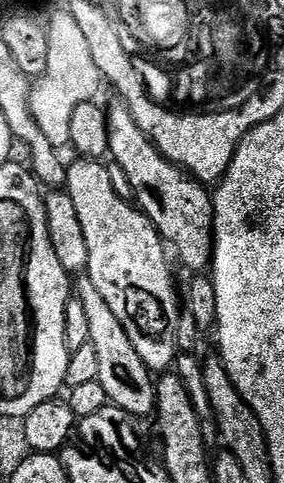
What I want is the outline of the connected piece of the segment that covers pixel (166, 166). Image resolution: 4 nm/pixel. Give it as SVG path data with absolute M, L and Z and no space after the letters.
M124 103L107 112L109 124L108 155L121 167L129 188L133 191L132 199L157 227L162 241L170 249L177 251L177 256L193 274L201 274L213 262L213 198L210 189L200 180L194 180L184 168L171 163L149 140L135 122L133 115Z

